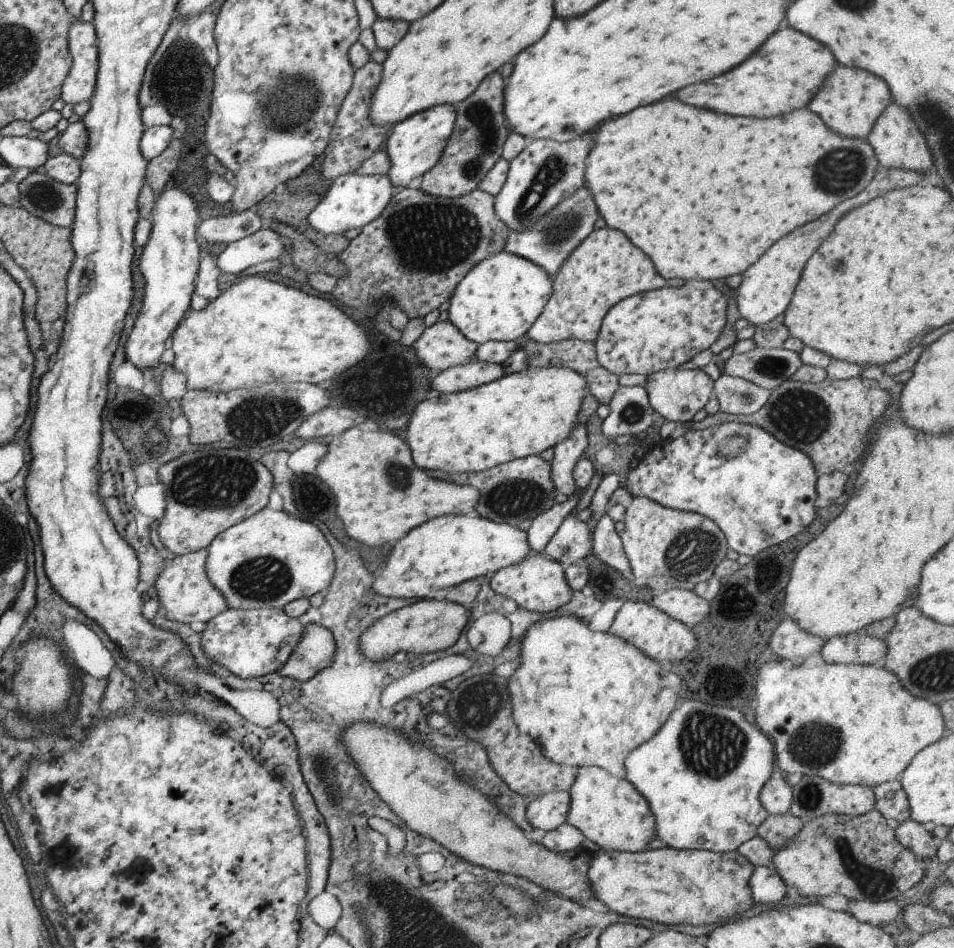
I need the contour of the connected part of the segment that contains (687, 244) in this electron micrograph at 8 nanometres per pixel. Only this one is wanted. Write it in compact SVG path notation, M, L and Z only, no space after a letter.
M667 98L661 102L655 102L653 106L635 108L629 114L623 114L619 118L605 120L597 132L595 132L595 144L591 152L585 158L584 186L589 189L593 202L597 206L599 216L605 220L609 228L621 230L635 246L645 250L649 258L653 258L653 264L657 266L657 272L663 278L705 278L705 280L719 280L725 276L735 276L747 270L757 258L779 238L789 234L791 230L803 226L805 222L811 222L819 218L821 214L829 212L839 202L859 194L871 179L875 176L877 162L872 146L863 139L850 139L831 132L823 121L810 110L795 110L789 114L781 114L777 118L737 118L727 114L717 114L705 108L693 108L689 104L679 102L677 98Z

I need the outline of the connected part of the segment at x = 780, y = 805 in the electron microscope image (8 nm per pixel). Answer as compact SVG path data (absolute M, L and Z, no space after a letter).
M773 766L773 772L760 792L761 804L768 814L782 815L790 812L793 798L791 780L780 768Z

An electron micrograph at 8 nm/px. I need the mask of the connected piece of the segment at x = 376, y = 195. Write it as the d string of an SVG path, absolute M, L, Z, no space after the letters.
M357 173L339 175L333 179L327 193L307 215L308 225L311 225L317 232L328 235L341 235L345 230L362 228L383 212L397 190L390 178L385 175L359 175Z

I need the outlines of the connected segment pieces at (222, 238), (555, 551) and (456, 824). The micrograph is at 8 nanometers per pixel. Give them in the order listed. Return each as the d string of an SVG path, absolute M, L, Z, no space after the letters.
M249 207L224 217L211 217L199 220L196 236L207 242L224 242L229 244L259 230L261 218L255 208Z
M569 513L557 528L542 554L558 562L564 569L591 554L594 528Z
M360 722L346 727L342 733L342 743L346 746L346 751L354 760L358 771L374 790L375 797L385 801L394 814L397 814L413 832L432 838L456 854L456 857L461 857L471 864L485 866L489 870L499 870L502 873L523 876L524 879L531 880L532 883L566 899L579 898L581 900L583 898L583 900L589 900L592 898L587 871L594 854L585 850L554 853L553 850L545 848L541 842L533 837L529 838L520 828L517 828L517 825L513 826L509 818L497 814L495 806L485 796L481 796L477 790L465 786L463 782L459 782L453 776L451 766L445 760L441 760L439 756L435 756L433 752L405 742L401 736L397 736L391 730Z

